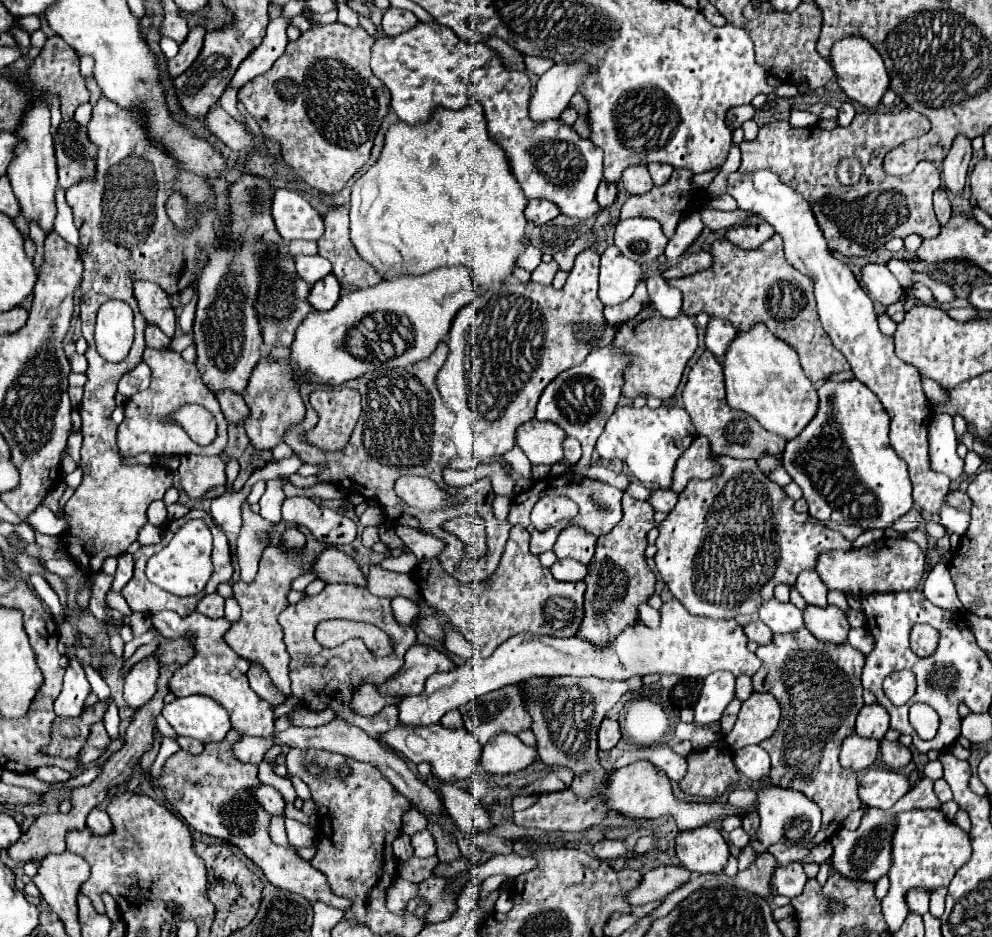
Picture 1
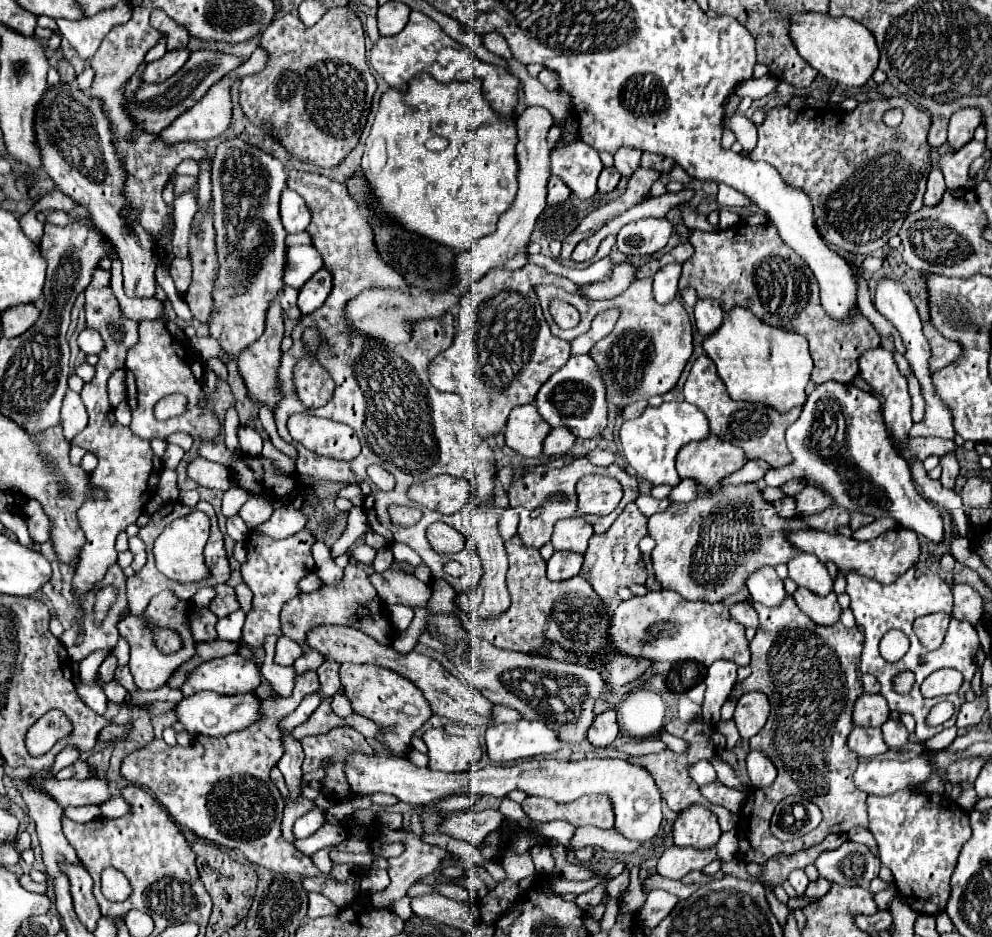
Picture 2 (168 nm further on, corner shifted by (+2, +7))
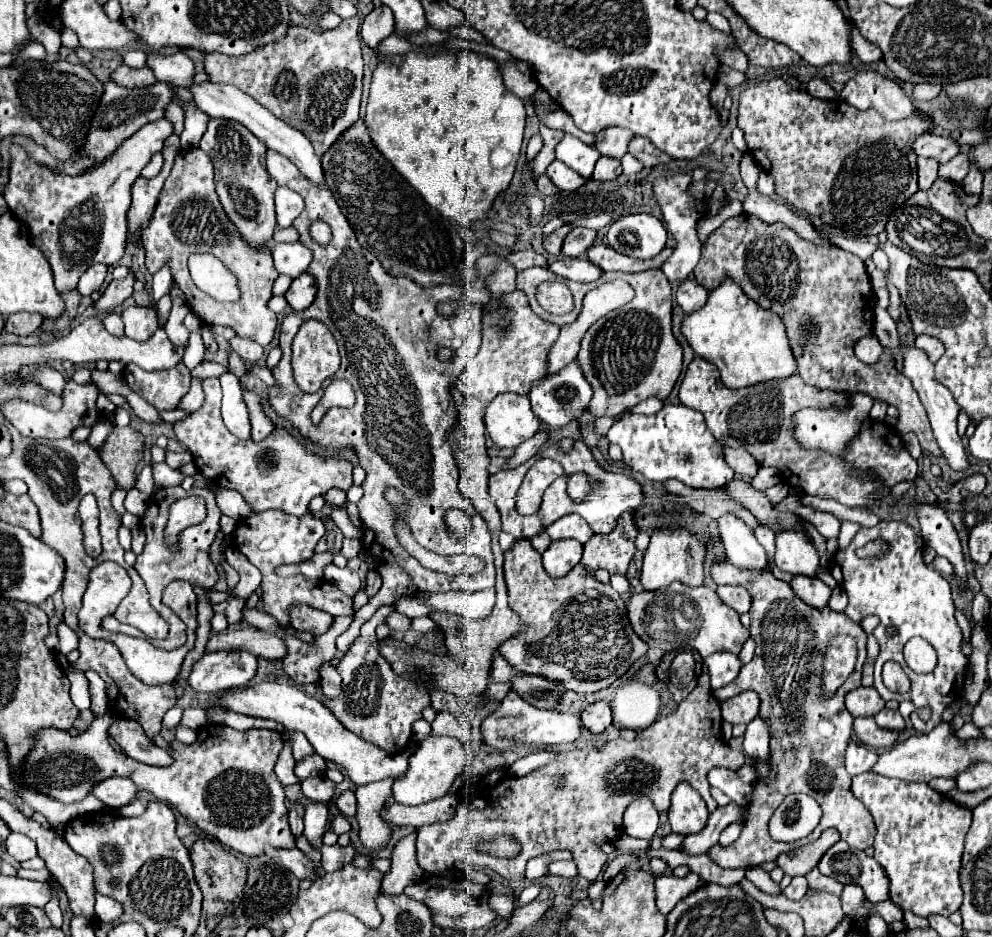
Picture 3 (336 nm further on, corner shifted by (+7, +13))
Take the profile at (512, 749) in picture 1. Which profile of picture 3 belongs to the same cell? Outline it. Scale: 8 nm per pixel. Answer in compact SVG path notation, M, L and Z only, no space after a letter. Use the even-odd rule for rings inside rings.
M509 690L509 694L501 700L499 710L483 722L483 738L489 746L497 750L509 750L513 744L531 744L531 746L555 746L555 744L573 744L581 736L581 720L573 714L563 714L555 710L539 710L527 704L517 692Z

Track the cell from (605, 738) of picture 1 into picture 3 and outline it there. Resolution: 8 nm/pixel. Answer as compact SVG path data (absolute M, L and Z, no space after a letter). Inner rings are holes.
M599 700L591 706L585 708L585 712L581 714L581 722L583 726L587 726L591 732L601 734L605 732L605 728L611 724L611 708L605 700Z

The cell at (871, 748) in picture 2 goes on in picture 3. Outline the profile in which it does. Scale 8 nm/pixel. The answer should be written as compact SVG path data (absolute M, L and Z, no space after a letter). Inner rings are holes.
M855 718L855 734L857 738L871 748L891 748L899 736L899 732L879 728L873 718Z

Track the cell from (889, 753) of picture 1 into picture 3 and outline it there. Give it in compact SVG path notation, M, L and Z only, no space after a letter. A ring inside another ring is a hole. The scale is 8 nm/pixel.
M883 708L877 716L875 716L875 722L881 726L881 728L887 728L887 730L903 730L905 728L905 720L903 716L899 714L899 710L887 710Z

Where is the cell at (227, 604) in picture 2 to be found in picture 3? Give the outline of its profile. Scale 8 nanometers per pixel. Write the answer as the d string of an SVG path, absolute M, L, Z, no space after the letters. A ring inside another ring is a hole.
M229 598L229 600L221 602L221 604L215 604L213 610L225 614L227 620L229 620L229 624L235 624L235 622L241 620L241 610L243 610L243 606L245 606L245 600L243 600L243 598Z

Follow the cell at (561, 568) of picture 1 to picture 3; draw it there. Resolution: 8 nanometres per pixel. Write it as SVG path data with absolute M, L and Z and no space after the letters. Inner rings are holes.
M559 540L551 542L549 548L543 552L543 568L549 576L561 578L565 576L583 556L583 546L577 540Z

